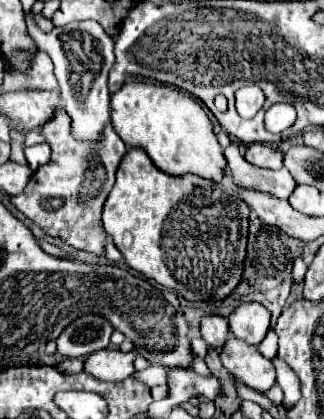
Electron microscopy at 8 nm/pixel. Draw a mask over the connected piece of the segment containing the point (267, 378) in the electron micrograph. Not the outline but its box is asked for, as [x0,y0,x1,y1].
[220,339,276,393]

